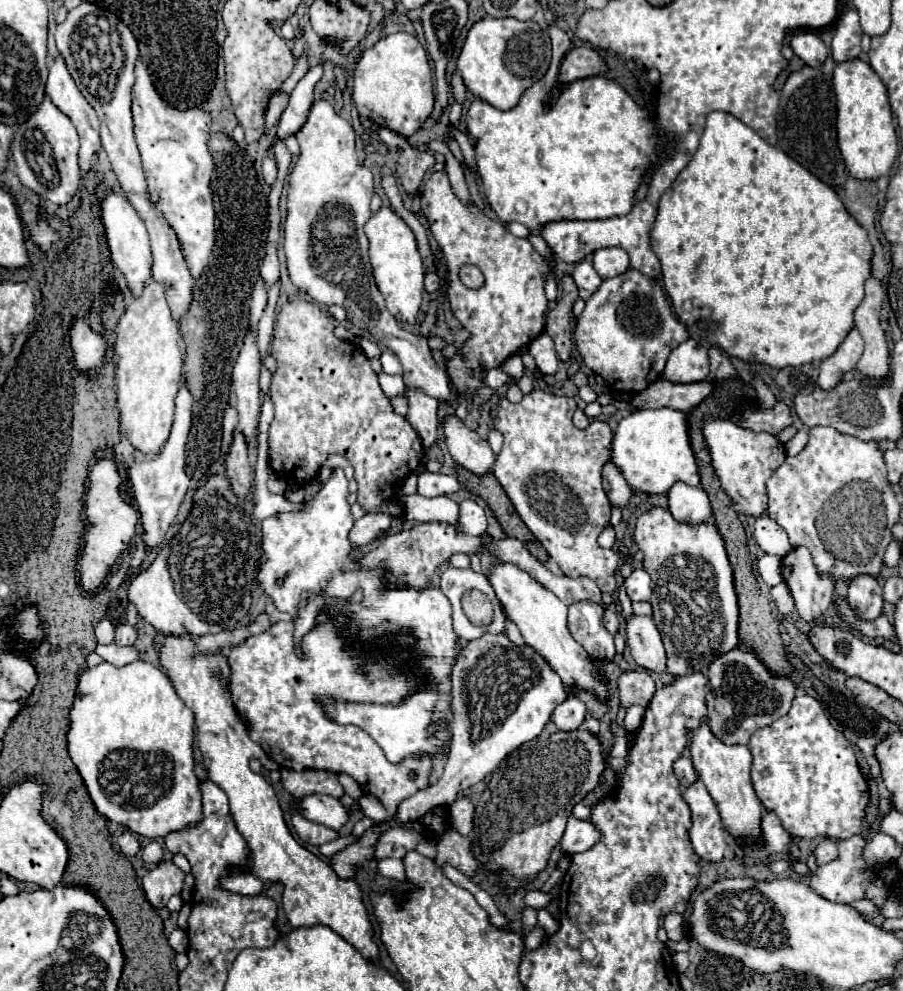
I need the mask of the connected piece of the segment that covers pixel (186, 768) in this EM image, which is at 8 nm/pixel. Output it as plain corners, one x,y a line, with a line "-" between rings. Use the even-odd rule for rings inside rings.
134,661
124,667
100,663
84,669
78,677
78,695
70,709
66,739
70,759
80,771
96,811
106,819
148,839
164,837
202,819
202,793
192,759
194,713
182,703
168,675
156,665

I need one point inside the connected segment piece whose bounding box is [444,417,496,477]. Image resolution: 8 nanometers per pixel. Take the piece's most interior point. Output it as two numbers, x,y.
468,449

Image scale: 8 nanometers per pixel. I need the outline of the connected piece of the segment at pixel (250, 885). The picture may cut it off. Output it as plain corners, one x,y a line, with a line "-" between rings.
238,873
232,877
220,877
220,887
224,891
232,891
238,895
246,895
246,897
254,897
262,891
262,881
258,877
254,877
252,873

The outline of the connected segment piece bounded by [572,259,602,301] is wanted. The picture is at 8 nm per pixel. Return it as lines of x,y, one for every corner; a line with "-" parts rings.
584,259
584,261
576,263
576,269
574,269
572,277
574,277
574,283
576,283
578,291
580,291
580,299
584,299
584,301
586,301
586,299
598,289
598,285
602,283
602,279
600,279
598,273
594,271
590,259

